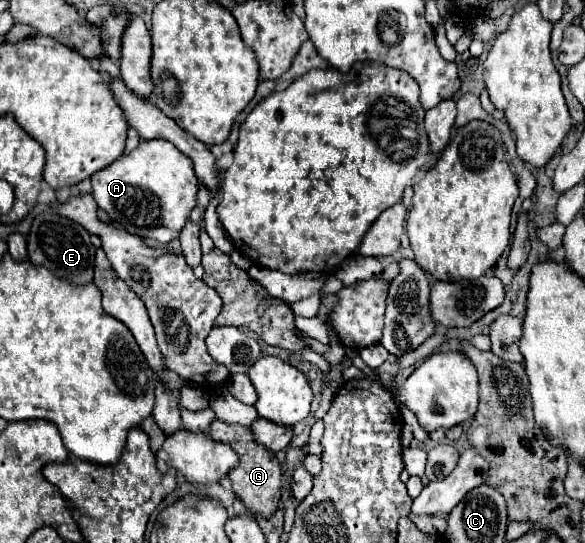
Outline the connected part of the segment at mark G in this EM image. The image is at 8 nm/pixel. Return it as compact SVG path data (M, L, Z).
M214 421L210 425L210 437L212 437L212 441L222 441L222 443L230 445L240 457L240 465L236 469L232 469L232 473L230 473L232 491L236 493L236 497L254 515L270 519L276 513L280 497L282 497L280 461L276 459L276 455L272 451L264 449L264 445L258 445L254 441L250 429L242 427L242 425L228 425L228 423L222 423L222 421Z

